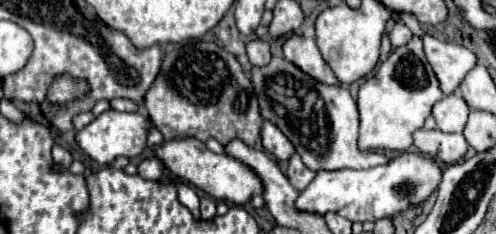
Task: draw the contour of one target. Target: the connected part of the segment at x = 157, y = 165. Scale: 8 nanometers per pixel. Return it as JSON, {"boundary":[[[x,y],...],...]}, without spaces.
{"boundary":[[[157,156],[143,160],[137,168],[139,168],[139,176],[141,176],[141,178],[145,178],[145,180],[161,178],[161,176],[163,176],[163,170],[165,170],[163,162],[161,162]]]}

